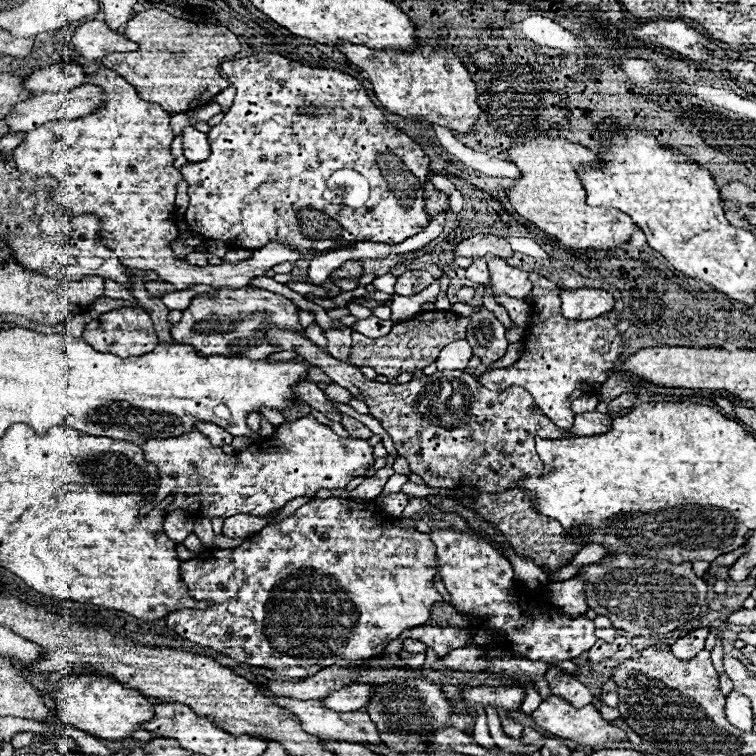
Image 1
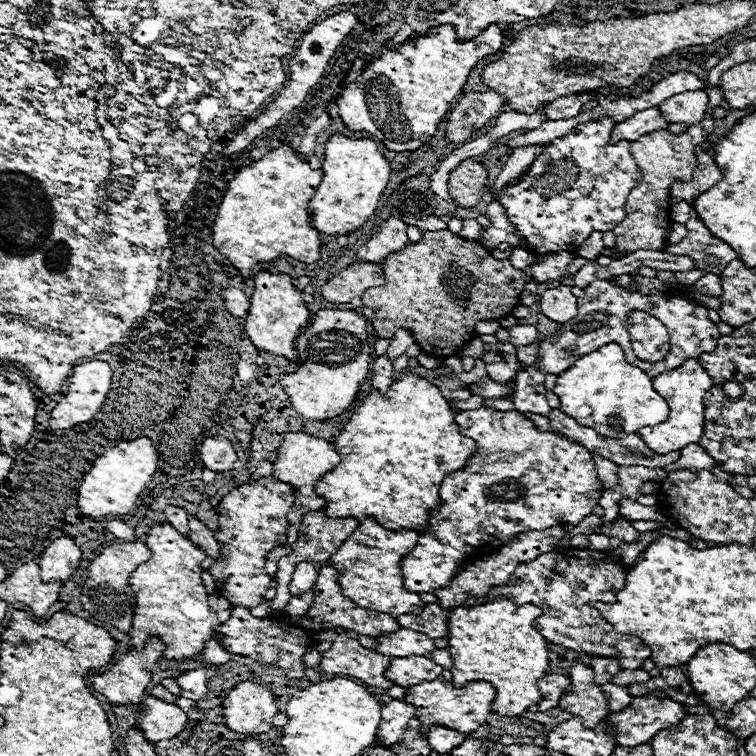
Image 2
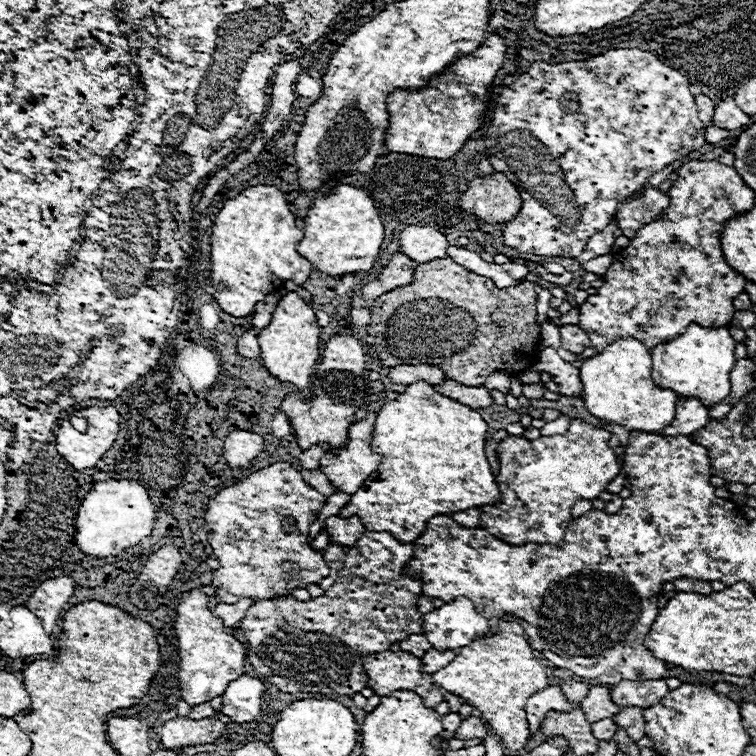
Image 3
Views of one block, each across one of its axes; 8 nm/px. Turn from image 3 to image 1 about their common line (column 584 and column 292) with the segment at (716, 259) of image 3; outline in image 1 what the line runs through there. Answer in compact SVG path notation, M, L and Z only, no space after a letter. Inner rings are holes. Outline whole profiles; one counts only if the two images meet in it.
M220 288L216 294L198 294L192 298L190 306L182 312L182 320L172 326L172 338L178 344L194 346L194 350L200 356L244 356L252 360L264 360L270 354L276 354L276 346L268 344L264 336L264 328L292 328L294 332L300 332L306 336L304 328L298 320L300 308L284 298L282 294L264 290L264 288Z

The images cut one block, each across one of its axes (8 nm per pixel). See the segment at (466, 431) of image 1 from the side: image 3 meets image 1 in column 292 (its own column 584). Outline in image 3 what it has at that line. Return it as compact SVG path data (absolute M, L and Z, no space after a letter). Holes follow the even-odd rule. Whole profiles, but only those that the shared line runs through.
M560 326L560 340L562 348L574 354L582 354L586 348L590 348L590 338L580 326Z

